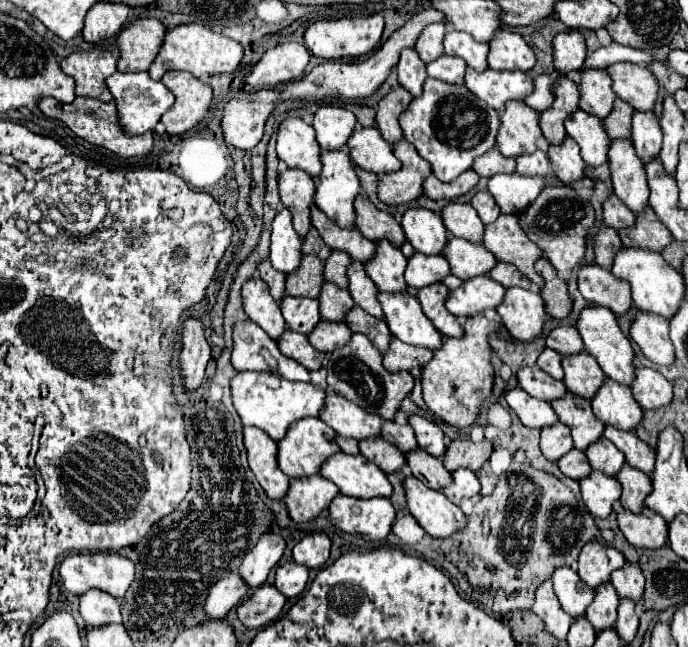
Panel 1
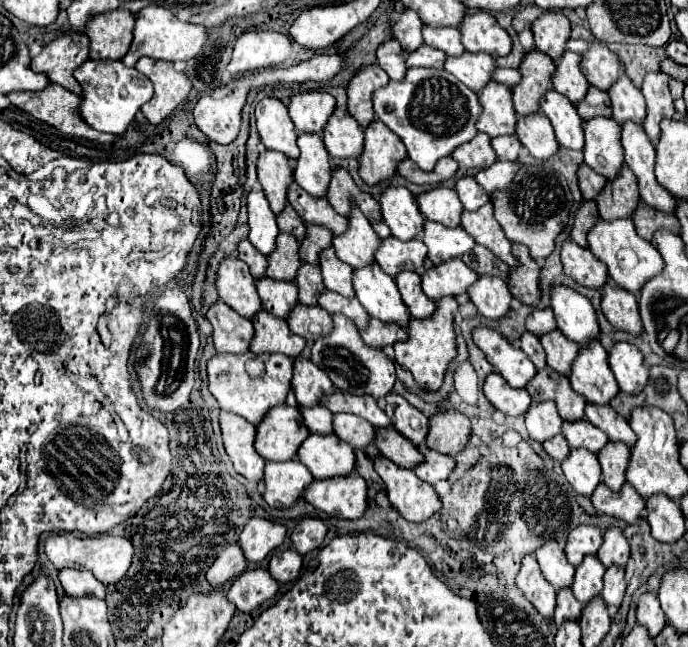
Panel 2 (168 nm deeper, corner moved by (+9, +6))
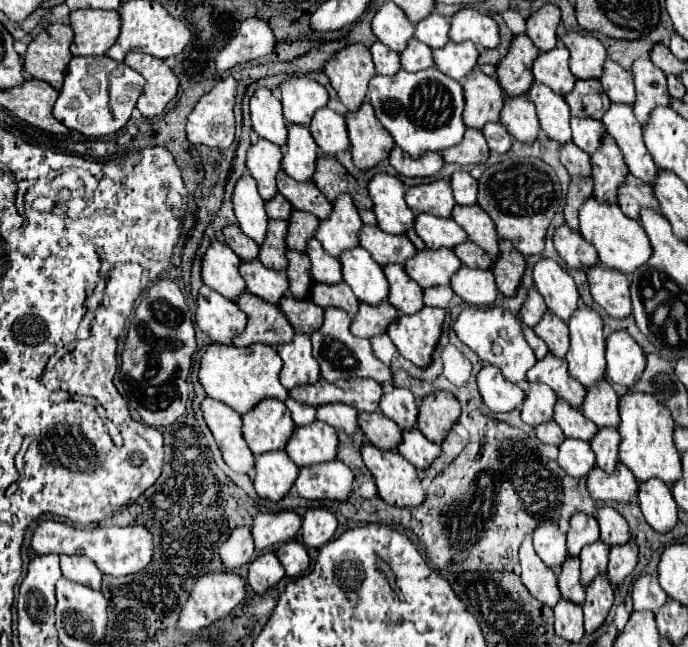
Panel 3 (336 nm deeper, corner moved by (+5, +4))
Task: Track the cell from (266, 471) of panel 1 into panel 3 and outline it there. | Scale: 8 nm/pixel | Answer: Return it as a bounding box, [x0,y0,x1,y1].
[202,397,256,475]

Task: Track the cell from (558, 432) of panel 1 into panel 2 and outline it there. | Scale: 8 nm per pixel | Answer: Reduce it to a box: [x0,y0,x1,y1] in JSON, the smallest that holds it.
[524,401,562,443]

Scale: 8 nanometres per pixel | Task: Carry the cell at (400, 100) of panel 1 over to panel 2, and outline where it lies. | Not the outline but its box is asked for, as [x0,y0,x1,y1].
[346,65,388,127]

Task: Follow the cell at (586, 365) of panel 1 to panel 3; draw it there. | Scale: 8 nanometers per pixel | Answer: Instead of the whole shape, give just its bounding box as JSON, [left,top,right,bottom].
[534,313,570,359]

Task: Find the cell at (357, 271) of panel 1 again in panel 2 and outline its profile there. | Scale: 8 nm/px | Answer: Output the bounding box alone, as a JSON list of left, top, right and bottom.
[320,247,354,297]

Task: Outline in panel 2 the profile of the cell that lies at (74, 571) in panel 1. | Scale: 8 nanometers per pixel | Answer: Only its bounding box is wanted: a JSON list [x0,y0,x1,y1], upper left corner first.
[44,533,134,583]

